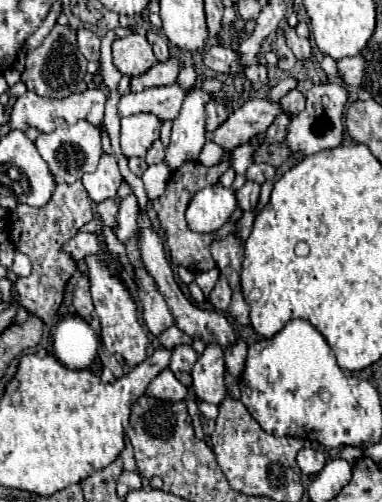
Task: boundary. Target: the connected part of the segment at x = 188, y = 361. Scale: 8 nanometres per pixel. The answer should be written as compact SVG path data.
M183 344L183 346L175 346L173 348L173 356L171 356L171 372L175 374L175 378L185 384L185 386L191 386L191 368L193 364L197 362L197 354L191 346Z

